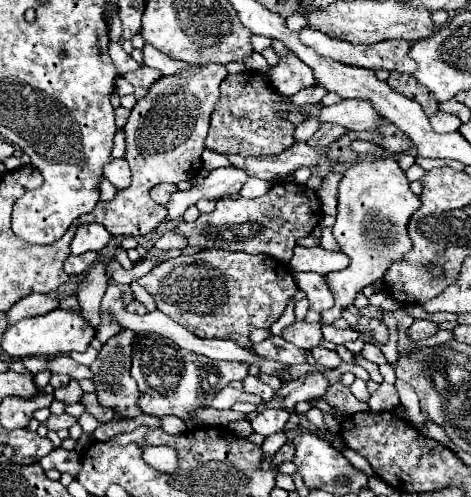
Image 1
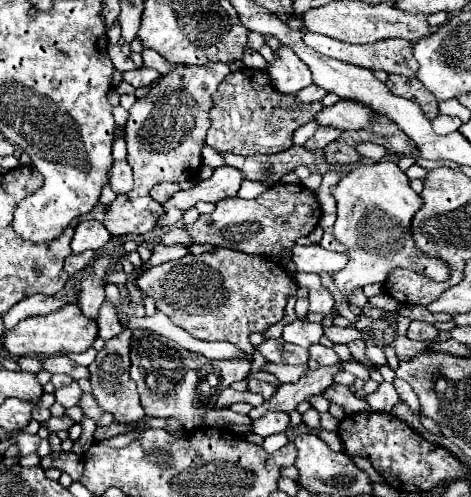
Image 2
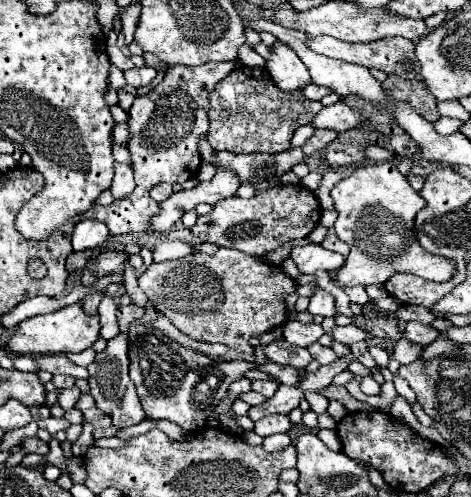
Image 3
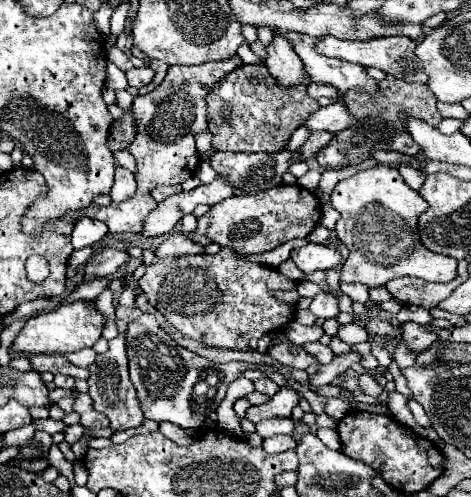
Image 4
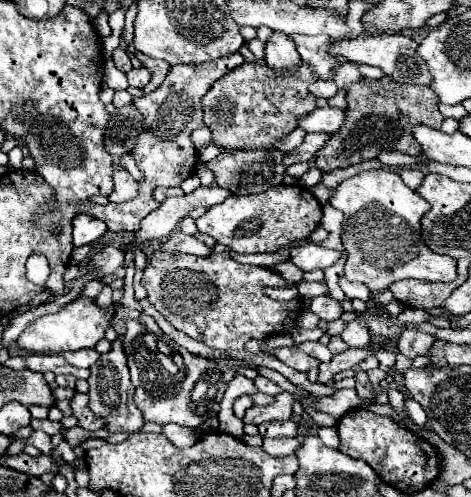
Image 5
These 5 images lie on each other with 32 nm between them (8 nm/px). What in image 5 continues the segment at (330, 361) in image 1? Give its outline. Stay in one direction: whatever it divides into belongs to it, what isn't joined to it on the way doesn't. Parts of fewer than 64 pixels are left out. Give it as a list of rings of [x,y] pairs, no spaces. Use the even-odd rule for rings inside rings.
[[[304,342],[304,344],[300,344],[300,350],[308,352],[310,356],[318,358],[320,362],[330,362],[332,360],[332,352],[328,350],[328,346],[324,346],[320,342]]]

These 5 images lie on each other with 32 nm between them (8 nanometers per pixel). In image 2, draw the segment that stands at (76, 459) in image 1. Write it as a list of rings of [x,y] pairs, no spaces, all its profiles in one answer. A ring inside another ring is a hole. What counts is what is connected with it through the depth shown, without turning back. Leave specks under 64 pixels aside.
[[[60,452],[60,454],[56,454],[56,456],[46,456],[46,458],[42,458],[40,466],[42,466],[44,470],[48,470],[48,468],[58,468],[60,472],[70,474],[72,480],[80,480],[80,476],[82,476],[80,472],[84,470],[82,458],[80,458],[78,454],[74,454],[74,452]]]

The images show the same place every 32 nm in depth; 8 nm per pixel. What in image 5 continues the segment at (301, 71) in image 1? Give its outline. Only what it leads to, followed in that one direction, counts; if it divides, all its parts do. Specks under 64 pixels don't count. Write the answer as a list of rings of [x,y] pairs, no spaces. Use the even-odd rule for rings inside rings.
[[[274,32],[266,44],[266,56],[264,56],[266,64],[276,70],[282,72],[284,76],[296,78],[296,68],[300,66],[300,54],[294,48],[294,42],[280,32]]]

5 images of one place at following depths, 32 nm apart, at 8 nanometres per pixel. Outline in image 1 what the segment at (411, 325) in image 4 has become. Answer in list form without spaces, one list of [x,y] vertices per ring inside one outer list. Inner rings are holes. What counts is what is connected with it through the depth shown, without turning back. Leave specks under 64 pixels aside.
[[[414,320],[414,324],[408,328],[412,340],[424,340],[438,332],[438,324],[432,320]]]

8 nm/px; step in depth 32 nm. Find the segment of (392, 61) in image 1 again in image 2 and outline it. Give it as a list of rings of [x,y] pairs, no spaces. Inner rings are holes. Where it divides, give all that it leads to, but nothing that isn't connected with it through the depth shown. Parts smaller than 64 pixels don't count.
[[[304,32],[302,40],[304,40],[306,46],[314,48],[316,52],[320,52],[328,58],[336,58],[336,60],[342,60],[342,62],[348,62],[348,64],[354,64],[354,66],[362,66],[362,68],[368,68],[368,70],[386,70],[386,72],[394,72],[394,74],[402,74],[402,76],[410,76],[410,78],[414,78],[414,74],[418,70],[418,62],[412,56],[412,44],[408,40],[402,40],[402,38],[380,40],[380,42],[374,42],[374,44],[358,46],[358,44],[348,44],[348,42],[334,40],[334,38],[322,36],[322,34]]]

